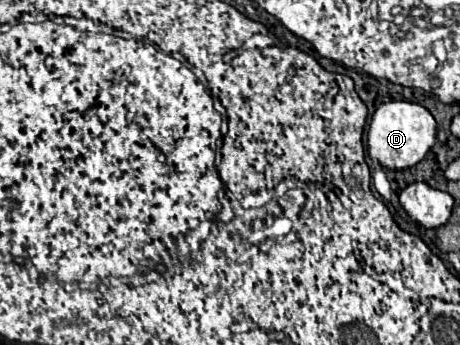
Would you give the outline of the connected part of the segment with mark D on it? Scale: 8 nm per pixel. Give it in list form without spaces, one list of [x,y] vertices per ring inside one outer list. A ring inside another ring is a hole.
[[[412,101],[382,103],[370,121],[368,129],[368,155],[378,159],[386,169],[408,169],[426,157],[436,141],[436,121],[432,113]]]

